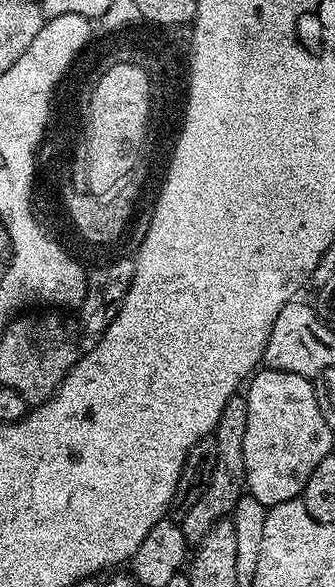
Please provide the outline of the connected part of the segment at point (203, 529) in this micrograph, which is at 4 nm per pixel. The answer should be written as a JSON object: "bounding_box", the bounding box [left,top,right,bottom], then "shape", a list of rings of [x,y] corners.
{"bounding_box":[179,396,247,543],"shape":[[[235,396],[231,400],[227,400],[227,404],[217,421],[215,431],[217,459],[215,460],[215,468],[209,477],[209,483],[205,485],[203,496],[199,496],[199,500],[195,500],[195,504],[191,504],[191,508],[179,522],[186,543],[201,543],[209,535],[216,522],[232,515],[233,509],[237,507],[237,502],[246,493],[245,465],[243,464],[246,432],[247,404],[244,397]]]}

